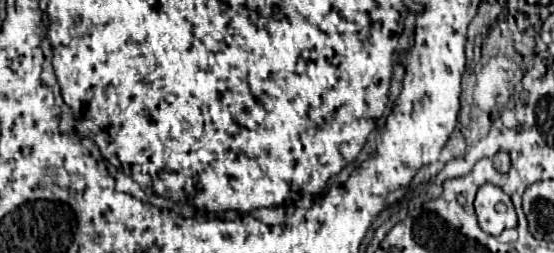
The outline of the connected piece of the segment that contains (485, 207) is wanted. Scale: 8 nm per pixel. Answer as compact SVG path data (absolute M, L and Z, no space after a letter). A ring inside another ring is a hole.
M493 184L481 186L475 198L475 210L481 230L491 236L499 236L503 230L517 226L517 214L513 202L499 186ZM497 204L505 204L507 210L499 212Z

